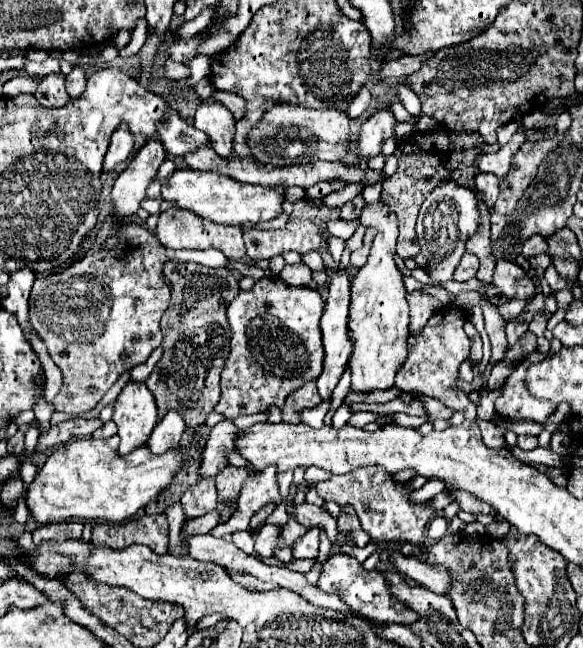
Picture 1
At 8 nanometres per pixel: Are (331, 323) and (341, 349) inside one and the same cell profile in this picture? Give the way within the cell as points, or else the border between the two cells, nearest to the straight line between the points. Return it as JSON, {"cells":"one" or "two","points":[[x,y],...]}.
{"cells":"one","points":[[330,336]]}

